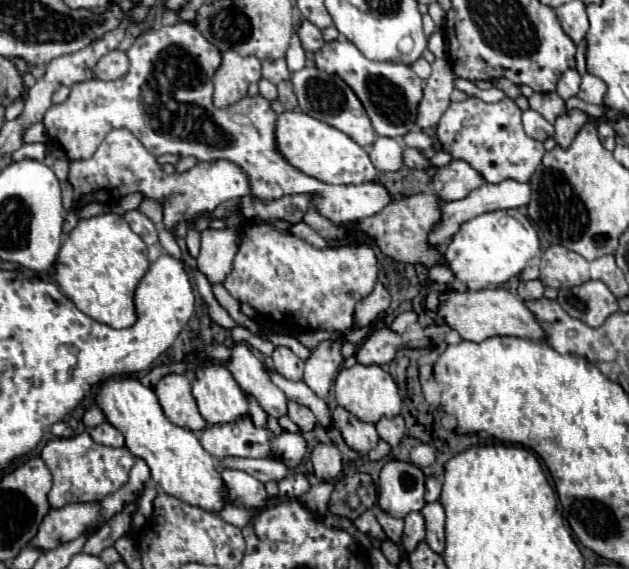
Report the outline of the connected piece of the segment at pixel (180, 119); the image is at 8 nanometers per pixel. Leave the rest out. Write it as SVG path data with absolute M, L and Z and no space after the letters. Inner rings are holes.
M179 22L175 26L161 26L161 28L147 30L133 42L127 56L129 56L129 70L123 78L117 78L111 82L103 82L97 78L91 78L87 82L77 82L75 86L71 86L71 94L65 102L53 104L47 110L45 120L43 120L47 136L51 142L55 142L67 152L69 160L91 158L97 146L103 142L103 138L113 128L127 128L153 156L179 154L179 156L195 156L201 162L225 158L225 160L239 164L243 172L249 176L253 196L273 200L273 198L281 198L287 194L303 194L303 192L313 194L315 196L313 206L319 210L319 214L323 214L335 224L339 222L347 224L353 220L373 216L391 202L387 188L379 182L367 182L359 186L331 186L289 166L287 160L275 148L273 132L275 132L277 114L271 110L269 102L263 96L259 94L245 96L237 104L231 104L227 108L215 108L211 78L215 70L219 68L221 52L213 44L209 44L191 22Z

